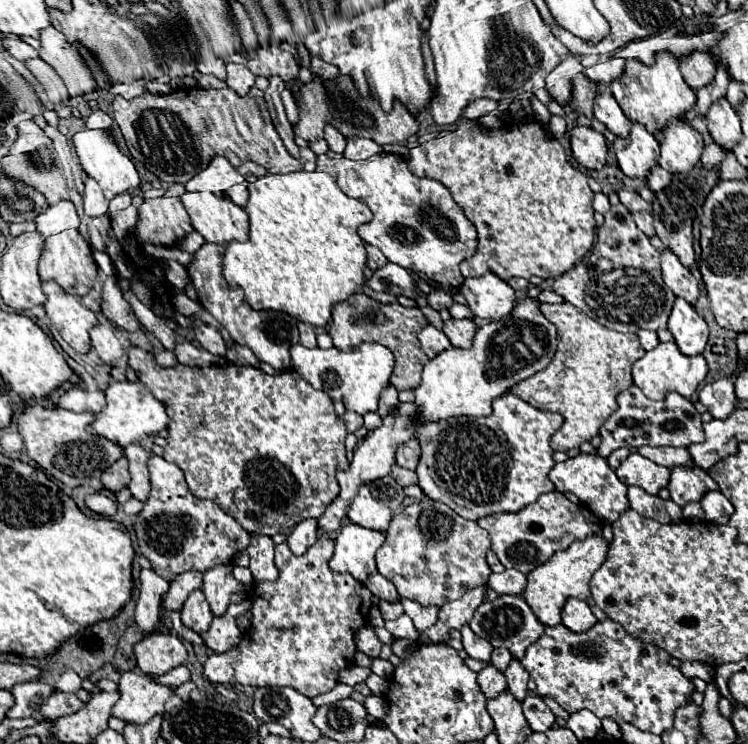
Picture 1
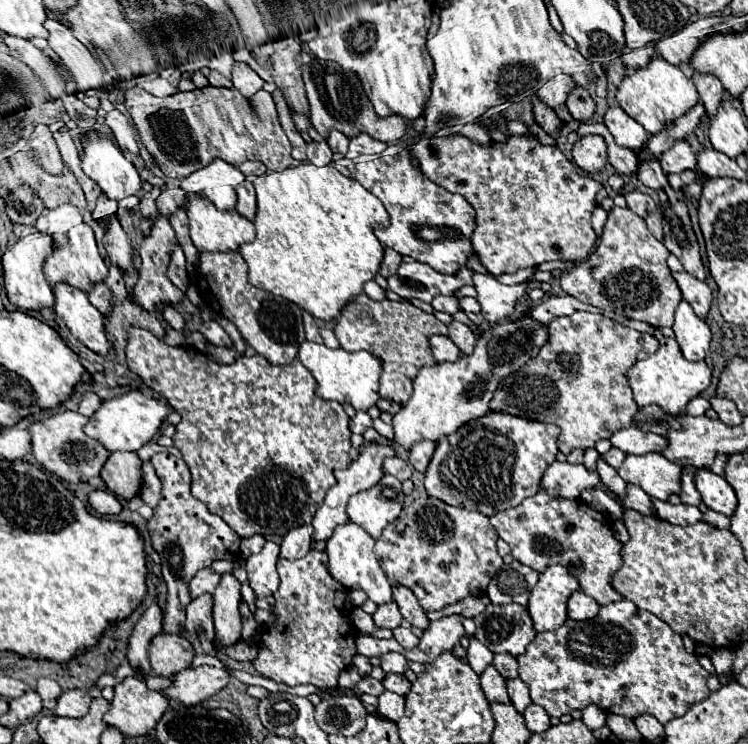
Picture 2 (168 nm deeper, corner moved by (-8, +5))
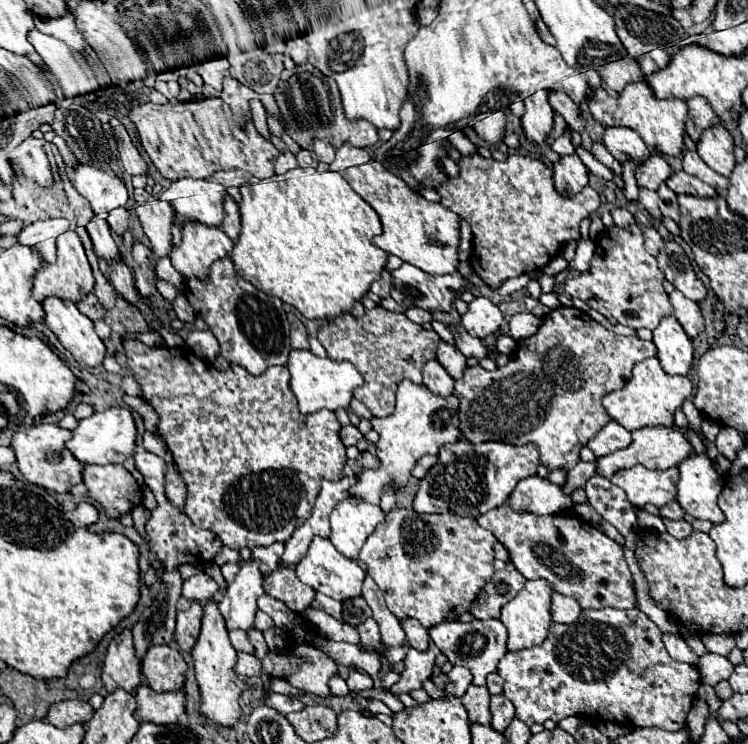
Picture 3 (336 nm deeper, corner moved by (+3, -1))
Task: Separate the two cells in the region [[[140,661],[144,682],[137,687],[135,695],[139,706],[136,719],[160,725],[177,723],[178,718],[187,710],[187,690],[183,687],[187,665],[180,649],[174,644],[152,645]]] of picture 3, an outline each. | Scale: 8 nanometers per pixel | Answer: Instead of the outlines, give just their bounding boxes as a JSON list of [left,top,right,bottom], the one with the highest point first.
[[141,644,186,692],[135,683,187,724]]

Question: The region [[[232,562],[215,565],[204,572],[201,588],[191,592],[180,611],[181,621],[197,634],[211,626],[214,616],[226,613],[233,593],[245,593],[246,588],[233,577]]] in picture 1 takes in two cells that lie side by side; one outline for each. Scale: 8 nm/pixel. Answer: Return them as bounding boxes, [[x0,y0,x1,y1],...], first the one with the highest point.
[[201,562,246,616],[180,588,214,634]]

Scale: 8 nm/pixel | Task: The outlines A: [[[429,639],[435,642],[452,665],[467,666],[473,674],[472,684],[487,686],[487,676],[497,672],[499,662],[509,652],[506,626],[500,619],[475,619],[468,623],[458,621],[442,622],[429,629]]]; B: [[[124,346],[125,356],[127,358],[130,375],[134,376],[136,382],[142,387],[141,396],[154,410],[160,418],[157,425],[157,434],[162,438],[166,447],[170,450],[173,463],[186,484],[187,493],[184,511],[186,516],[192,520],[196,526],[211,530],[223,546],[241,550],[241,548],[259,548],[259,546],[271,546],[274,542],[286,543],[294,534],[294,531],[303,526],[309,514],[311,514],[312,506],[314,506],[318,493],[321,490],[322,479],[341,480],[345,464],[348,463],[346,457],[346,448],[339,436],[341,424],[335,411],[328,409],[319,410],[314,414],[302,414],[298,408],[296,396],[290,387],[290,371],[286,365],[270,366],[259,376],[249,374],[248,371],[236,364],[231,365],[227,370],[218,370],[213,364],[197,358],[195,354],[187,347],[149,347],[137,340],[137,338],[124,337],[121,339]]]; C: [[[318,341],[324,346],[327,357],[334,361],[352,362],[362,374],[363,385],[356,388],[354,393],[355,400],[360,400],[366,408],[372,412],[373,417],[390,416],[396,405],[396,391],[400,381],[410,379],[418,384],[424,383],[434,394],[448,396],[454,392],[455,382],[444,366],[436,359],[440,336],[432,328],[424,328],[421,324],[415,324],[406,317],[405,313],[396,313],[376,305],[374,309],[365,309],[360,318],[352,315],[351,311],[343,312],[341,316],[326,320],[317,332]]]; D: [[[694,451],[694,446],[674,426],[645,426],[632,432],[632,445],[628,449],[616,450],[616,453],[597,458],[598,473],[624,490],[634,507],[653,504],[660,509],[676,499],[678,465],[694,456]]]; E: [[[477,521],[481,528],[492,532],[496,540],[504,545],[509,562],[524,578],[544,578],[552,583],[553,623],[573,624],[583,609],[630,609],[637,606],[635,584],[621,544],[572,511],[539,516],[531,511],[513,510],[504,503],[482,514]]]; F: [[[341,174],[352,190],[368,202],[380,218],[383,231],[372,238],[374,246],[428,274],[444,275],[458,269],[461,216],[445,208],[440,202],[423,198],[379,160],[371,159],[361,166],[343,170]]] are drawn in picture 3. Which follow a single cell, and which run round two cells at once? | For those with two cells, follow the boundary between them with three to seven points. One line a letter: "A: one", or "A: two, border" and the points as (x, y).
A: one
B: one
C: two, border (434, 356), (422, 367), (423, 382)
D: two, border (677, 467), (652, 469), (638, 463), (632, 467), (618, 469), (609, 478)
E: two, border (554, 591), (573, 597), (582, 609)
F: one

